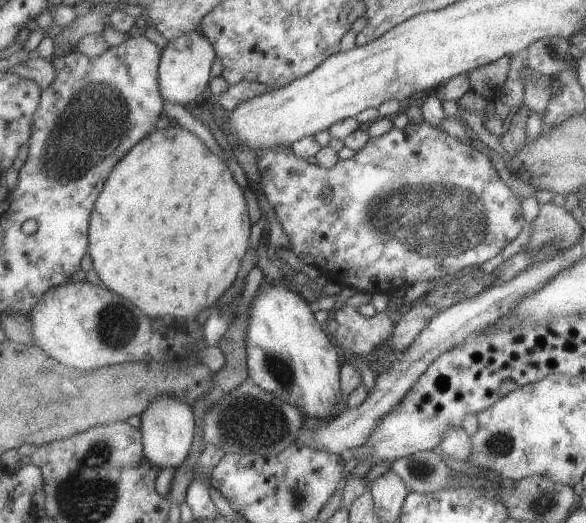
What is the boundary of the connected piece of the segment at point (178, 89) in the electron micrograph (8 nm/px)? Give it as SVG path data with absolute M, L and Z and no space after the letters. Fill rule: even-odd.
M191 31L179 39L170 41L163 51L160 67L162 94L173 103L194 106L195 101L209 95L209 85L213 79L213 65L218 53L213 42L201 31Z

